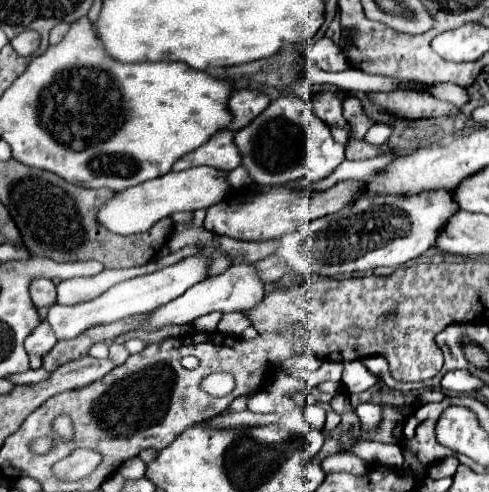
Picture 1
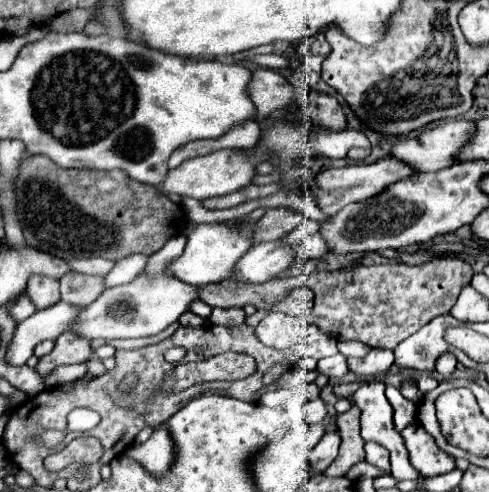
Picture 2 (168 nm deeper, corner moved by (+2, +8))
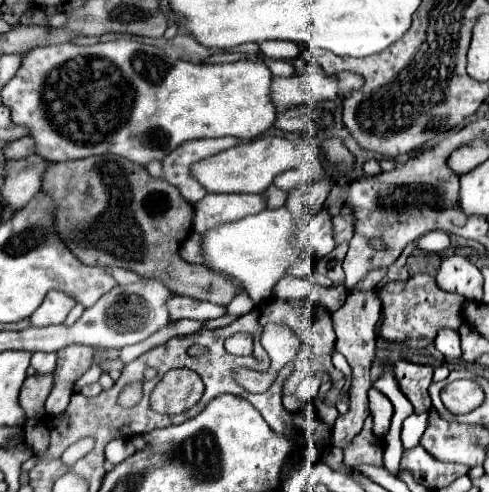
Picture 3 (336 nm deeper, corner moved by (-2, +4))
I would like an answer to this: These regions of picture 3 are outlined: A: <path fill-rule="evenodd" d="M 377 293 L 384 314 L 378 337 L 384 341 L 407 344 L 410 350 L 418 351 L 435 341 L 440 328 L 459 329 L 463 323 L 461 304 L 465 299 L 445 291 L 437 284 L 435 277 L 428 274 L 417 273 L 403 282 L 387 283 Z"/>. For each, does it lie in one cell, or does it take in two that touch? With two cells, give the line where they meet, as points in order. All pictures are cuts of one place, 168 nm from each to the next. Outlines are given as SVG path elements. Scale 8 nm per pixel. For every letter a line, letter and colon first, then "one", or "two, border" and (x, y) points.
A: one

